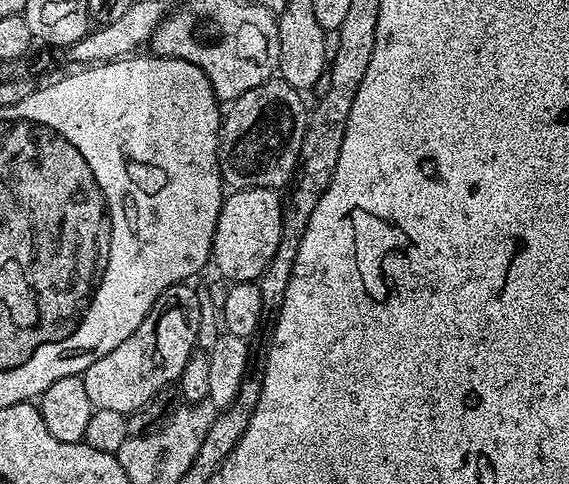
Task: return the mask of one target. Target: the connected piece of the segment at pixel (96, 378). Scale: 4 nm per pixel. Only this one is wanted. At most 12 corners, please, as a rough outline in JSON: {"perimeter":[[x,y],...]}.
{"perimeter":[[191,283],[82,374],[93,409],[131,414],[197,347]]}

